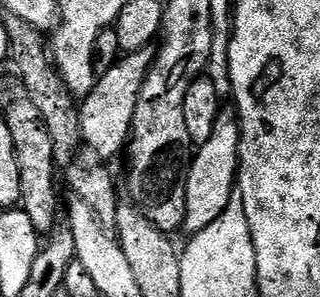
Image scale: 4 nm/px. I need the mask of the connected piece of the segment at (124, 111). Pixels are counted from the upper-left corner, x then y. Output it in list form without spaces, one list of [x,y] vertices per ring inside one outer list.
[[[151,48],[123,54],[120,60],[114,63],[114,67],[110,67],[110,71],[106,71],[106,75],[96,78],[96,85],[90,91],[90,95],[86,95],[79,102],[83,144],[86,146],[87,152],[96,154],[105,163],[111,162],[111,157],[116,157],[119,153],[121,156],[129,144],[132,136],[134,111],[136,110],[142,87],[148,78],[148,70],[151,69],[153,60],[154,53]]]

